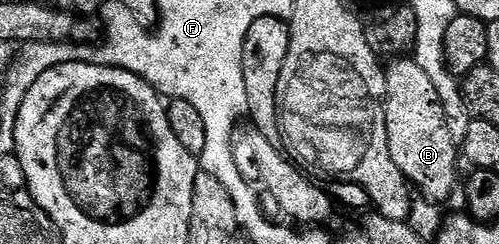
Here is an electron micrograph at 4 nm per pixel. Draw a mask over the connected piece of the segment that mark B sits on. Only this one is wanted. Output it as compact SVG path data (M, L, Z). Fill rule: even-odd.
M414 57L392 59L386 64L387 73L387 132L389 133L389 153L393 157L393 165L401 169L401 173L412 188L419 187L422 198L432 201L444 201L455 191L455 182L459 179L459 163L461 151L457 146L457 136L449 129L449 121L445 117L445 109L441 97L437 97L437 88L429 81L429 73L417 65Z

